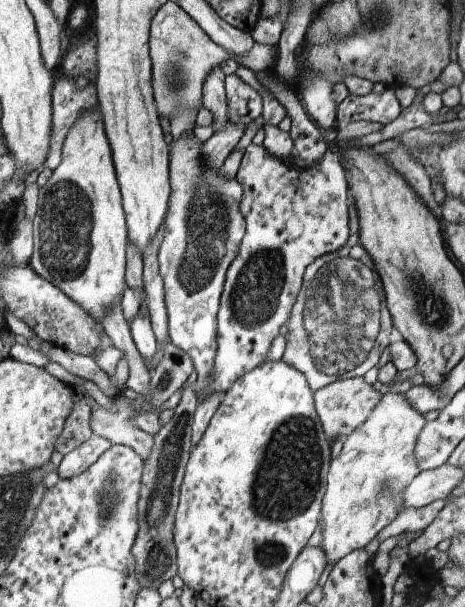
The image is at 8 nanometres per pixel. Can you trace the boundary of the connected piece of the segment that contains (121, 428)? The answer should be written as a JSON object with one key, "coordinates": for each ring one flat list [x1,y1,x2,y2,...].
{"coordinates":[[126,387,119,391,114,398,115,404,111,408,101,407,94,399,87,400,91,407,90,426,94,436,106,438,113,445,131,447,143,459,149,460,153,454,154,436,139,430,131,422,135,416,135,401,129,400,125,395]]}

